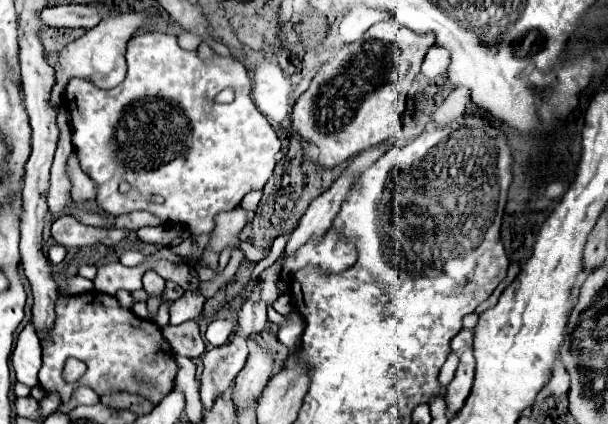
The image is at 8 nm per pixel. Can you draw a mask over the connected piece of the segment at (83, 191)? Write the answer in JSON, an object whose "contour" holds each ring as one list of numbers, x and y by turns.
{"contour":[[70,153,68,163,66,163,66,171,72,179,72,199,74,201,88,201,88,199,96,197,96,187,90,181,90,177,80,169,76,153]]}

